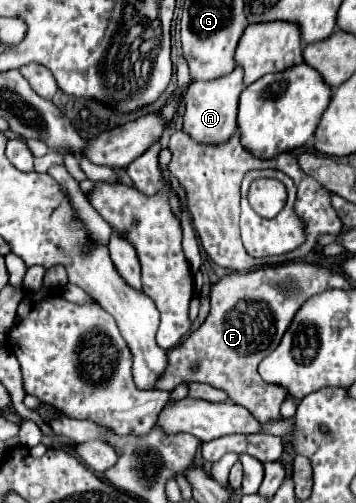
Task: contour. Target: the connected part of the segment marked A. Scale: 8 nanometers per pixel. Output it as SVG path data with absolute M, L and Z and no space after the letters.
M236 66L230 74L206 80L206 82L192 82L188 94L184 96L184 132L194 136L198 142L222 142L228 140L230 134L238 126L238 98L244 90L244 70Z

